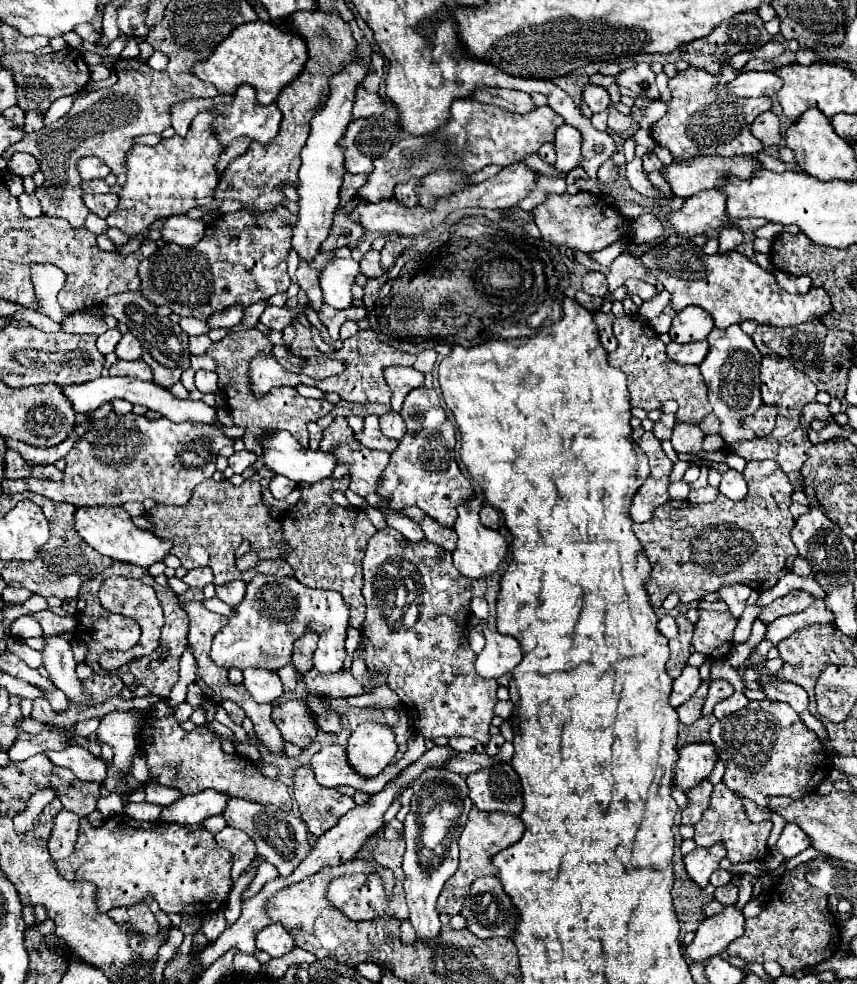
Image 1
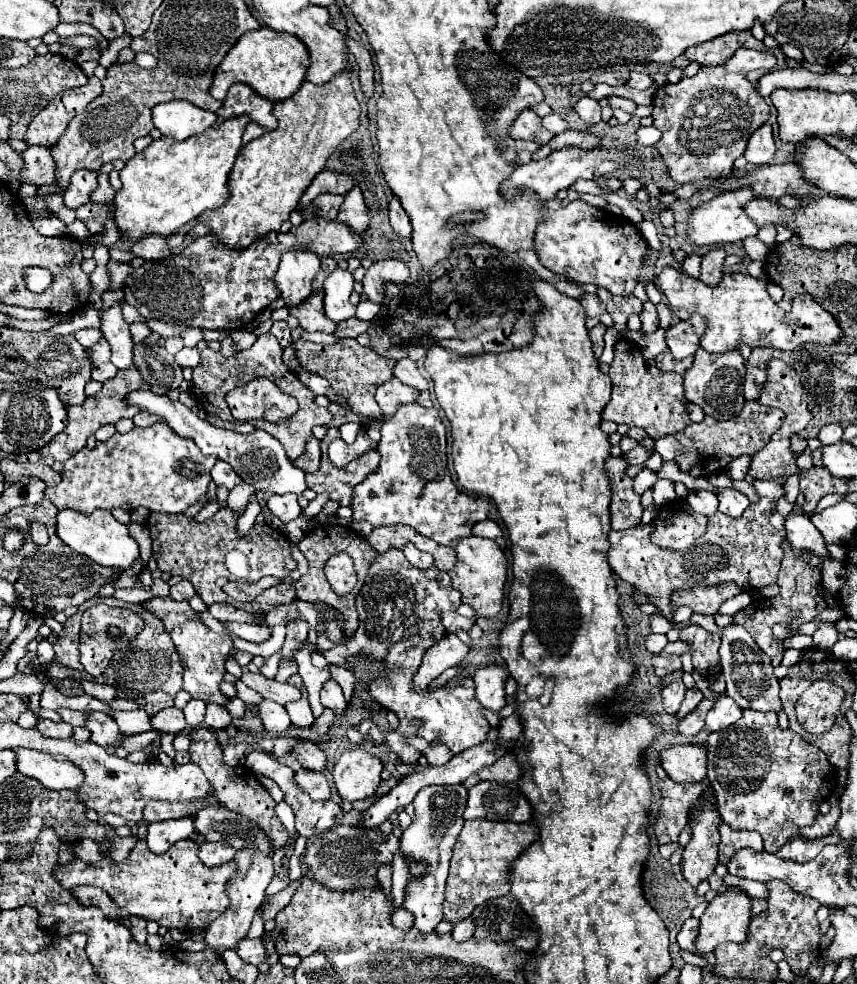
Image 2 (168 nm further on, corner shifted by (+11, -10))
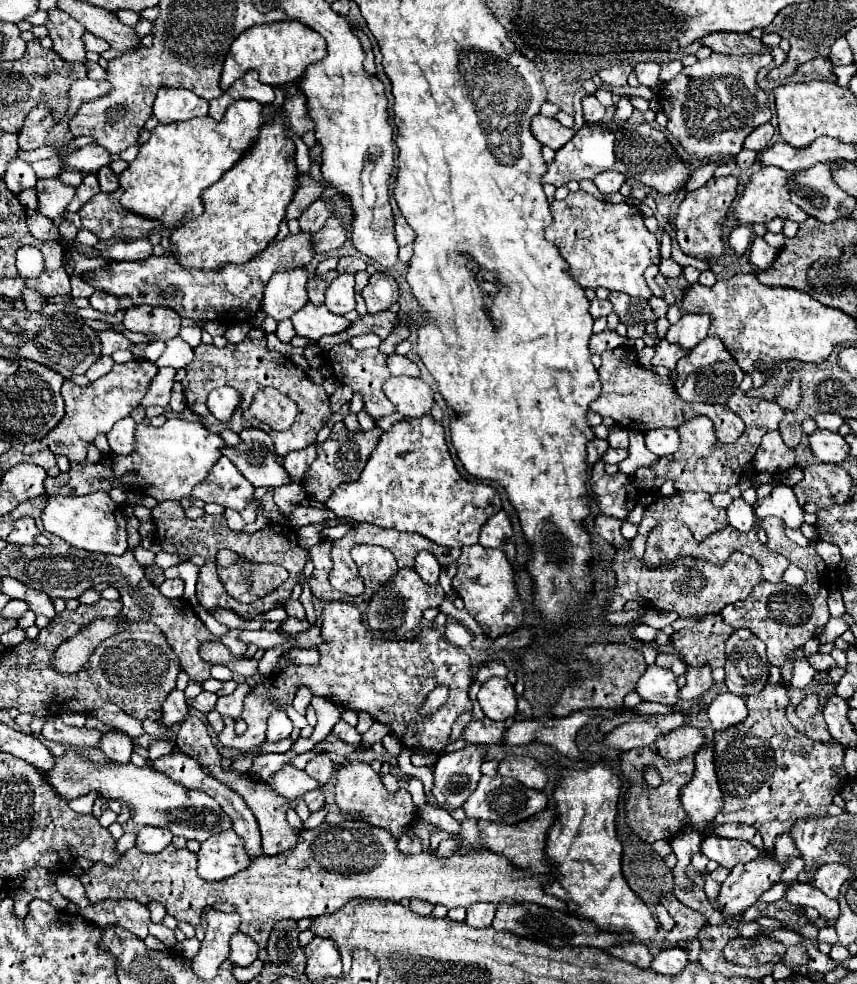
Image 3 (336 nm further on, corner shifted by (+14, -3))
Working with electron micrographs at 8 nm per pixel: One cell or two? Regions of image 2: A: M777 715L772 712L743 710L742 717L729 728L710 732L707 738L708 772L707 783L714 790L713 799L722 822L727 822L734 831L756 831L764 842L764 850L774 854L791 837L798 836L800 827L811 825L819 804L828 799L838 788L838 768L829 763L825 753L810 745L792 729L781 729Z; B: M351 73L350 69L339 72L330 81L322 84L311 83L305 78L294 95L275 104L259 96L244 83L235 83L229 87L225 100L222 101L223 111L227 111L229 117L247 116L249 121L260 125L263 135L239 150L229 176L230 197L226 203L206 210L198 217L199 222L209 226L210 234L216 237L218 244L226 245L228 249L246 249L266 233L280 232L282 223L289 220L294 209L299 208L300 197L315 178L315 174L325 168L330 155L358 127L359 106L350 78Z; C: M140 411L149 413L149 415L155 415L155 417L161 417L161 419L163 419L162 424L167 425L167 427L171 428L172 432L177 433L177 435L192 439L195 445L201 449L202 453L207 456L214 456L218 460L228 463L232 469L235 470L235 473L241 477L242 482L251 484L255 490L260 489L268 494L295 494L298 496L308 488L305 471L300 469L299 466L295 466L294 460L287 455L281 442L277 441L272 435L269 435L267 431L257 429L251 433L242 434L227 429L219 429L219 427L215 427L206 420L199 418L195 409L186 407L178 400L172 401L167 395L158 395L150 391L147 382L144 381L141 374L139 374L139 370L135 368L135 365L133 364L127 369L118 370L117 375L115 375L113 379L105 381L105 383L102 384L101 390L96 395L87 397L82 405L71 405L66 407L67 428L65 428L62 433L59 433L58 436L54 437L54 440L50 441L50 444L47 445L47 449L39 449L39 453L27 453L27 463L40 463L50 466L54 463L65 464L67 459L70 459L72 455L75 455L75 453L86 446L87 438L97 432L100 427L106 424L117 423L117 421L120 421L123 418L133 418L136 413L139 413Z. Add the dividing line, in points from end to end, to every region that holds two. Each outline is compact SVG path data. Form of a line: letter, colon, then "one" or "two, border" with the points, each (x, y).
A: one
B: two, border (273, 104), (271, 112), (276, 121), (276, 126), (270, 131), (263, 132)
C: two, border (148, 390), (131, 390), (123, 398), (126, 404), (135, 407), (139, 411)

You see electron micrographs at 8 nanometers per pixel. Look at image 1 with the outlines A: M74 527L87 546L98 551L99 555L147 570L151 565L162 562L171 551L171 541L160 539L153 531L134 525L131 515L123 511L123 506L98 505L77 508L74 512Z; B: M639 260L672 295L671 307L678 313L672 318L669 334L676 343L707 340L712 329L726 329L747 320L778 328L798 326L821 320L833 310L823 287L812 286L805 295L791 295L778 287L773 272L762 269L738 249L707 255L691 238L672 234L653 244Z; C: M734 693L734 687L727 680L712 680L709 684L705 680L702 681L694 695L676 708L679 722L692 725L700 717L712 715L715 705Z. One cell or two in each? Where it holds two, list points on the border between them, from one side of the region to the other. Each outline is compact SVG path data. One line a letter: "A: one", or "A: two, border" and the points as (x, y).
A: one
B: two, border (678, 312), (689, 305), (700, 306), (710, 316), (715, 327)
C: two, border (709, 684), (701, 706), (701, 713), (703, 715)

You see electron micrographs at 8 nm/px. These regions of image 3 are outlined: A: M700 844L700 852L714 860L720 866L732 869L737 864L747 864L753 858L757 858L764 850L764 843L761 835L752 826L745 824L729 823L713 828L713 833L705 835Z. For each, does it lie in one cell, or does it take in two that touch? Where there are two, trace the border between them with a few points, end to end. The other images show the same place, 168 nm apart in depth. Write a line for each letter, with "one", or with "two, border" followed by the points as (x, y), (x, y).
A: two, border (712, 833), (721, 837), (748, 841), (761, 851)

